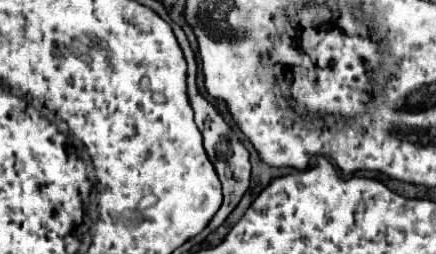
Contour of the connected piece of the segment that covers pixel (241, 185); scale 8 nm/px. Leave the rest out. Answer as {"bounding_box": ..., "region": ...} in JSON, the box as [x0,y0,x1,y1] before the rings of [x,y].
{"bounding_box":[169,20,251,222],"region":[[[169,20],[169,24],[171,24],[171,28],[173,28],[173,32],[175,32],[177,40],[179,40],[179,46],[181,46],[181,50],[183,50],[183,54],[185,54],[185,60],[187,60],[187,66],[189,66],[189,70],[187,70],[187,86],[189,86],[189,102],[191,102],[191,106],[193,106],[193,110],[195,110],[195,124],[197,124],[197,128],[199,128],[201,134],[203,134],[205,152],[207,152],[211,164],[215,166],[217,176],[219,176],[219,180],[221,180],[221,184],[223,184],[223,204],[221,204],[221,208],[219,208],[217,214],[223,214],[223,222],[225,222],[225,218],[231,214],[231,210],[239,204],[241,196],[243,196],[243,194],[247,192],[247,188],[249,188],[249,174],[251,174],[249,152],[247,152],[247,148],[241,144],[237,132],[227,124],[225,116],[215,108],[215,104],[213,104],[213,102],[207,102],[207,100],[199,94],[197,82],[195,82],[195,78],[197,78],[195,52],[191,50],[191,44],[189,44],[185,32],[181,30],[181,26],[177,26],[173,20]]]}

